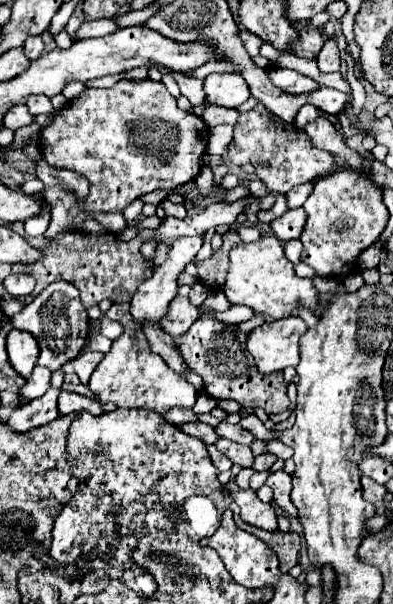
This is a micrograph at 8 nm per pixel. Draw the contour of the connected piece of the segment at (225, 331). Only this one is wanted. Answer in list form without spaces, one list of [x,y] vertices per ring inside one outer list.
[[[201,315],[197,323],[175,339],[185,361],[203,377],[205,391],[215,399],[235,399],[247,409],[265,409],[267,413],[283,413],[291,401],[287,397],[287,383],[281,373],[263,375],[257,371],[253,355],[245,347],[247,335],[237,329],[237,325],[225,325],[209,315]]]

